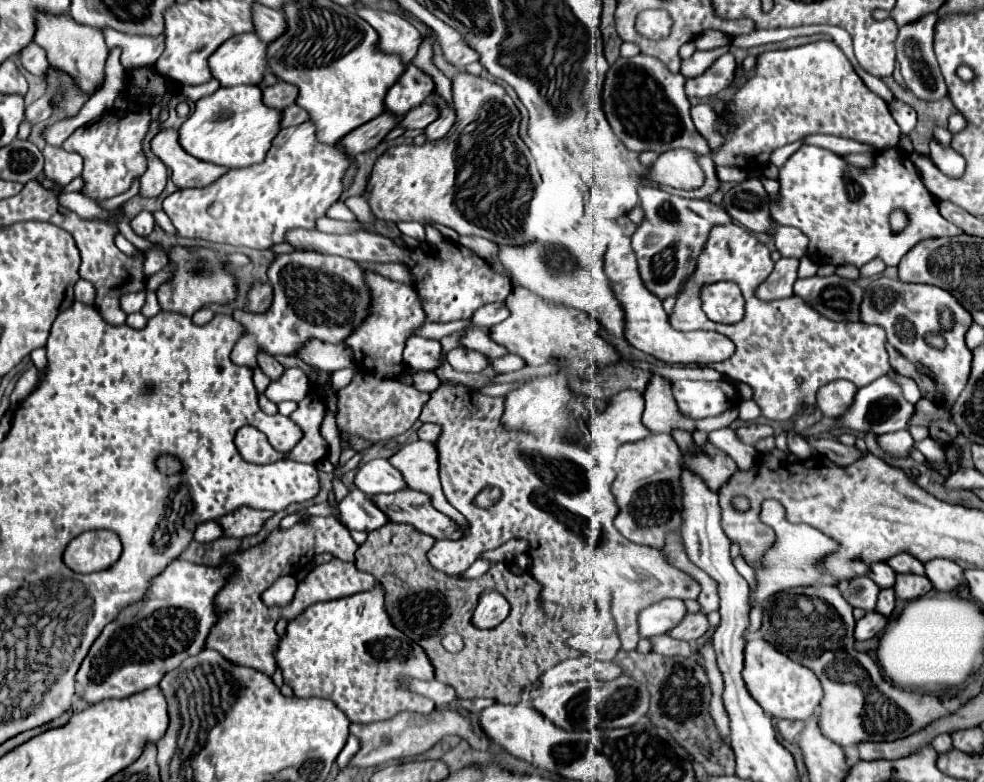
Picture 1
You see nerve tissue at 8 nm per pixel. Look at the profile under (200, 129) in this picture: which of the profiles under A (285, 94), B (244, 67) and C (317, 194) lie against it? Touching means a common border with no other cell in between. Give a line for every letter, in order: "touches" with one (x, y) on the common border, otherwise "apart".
A: touches (267, 105)
B: touches (239, 84)
C: touches (264, 158)

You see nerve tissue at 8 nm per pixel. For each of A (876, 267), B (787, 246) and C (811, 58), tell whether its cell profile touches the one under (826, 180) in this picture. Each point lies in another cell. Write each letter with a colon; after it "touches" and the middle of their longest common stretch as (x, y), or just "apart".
A: touches (873, 259)
B: touches (799, 230)
C: touches (887, 147)

